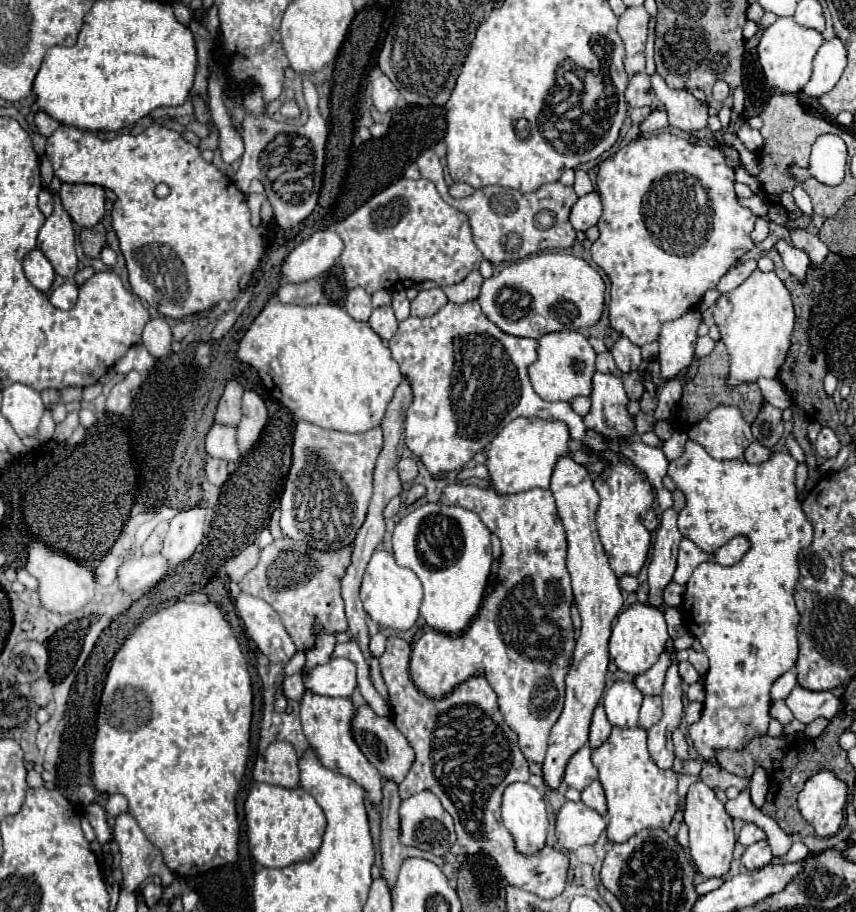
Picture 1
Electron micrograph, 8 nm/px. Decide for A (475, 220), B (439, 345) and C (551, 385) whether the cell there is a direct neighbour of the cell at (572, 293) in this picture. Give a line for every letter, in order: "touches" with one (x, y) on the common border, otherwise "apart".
A: touches (507, 262)
B: touches (499, 327)
C: touches (556, 331)

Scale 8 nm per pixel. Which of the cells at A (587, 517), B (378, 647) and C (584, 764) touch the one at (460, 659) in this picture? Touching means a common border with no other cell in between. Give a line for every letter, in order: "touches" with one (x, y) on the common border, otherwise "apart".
A: touches (566, 543)
B: apart
C: apart

